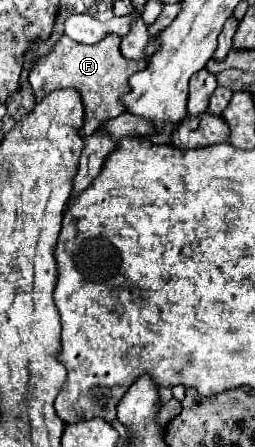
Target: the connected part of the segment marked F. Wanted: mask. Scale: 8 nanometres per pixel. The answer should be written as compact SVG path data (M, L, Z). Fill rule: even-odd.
M110 33L102 41L94 45L82 45L66 35L58 39L58 43L50 49L50 53L36 57L32 69L30 69L30 85L36 95L36 103L50 91L62 89L62 87L72 87L80 93L82 103L84 103L84 127L80 129L80 135L92 135L102 121L118 117L124 113L122 105L118 105L118 97L126 93L128 89L128 77L134 75L136 71L142 71L146 67L146 61L128 61L120 53L120 37Z

